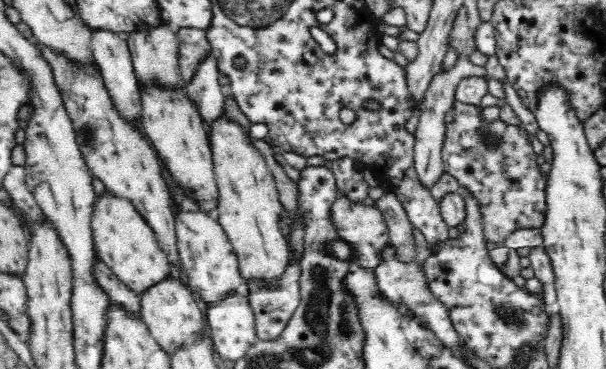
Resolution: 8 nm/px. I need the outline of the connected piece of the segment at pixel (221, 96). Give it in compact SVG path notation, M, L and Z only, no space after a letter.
M212 53L203 55L197 64L195 76L184 87L197 104L204 122L211 122L223 111L227 83L219 68L219 61Z

